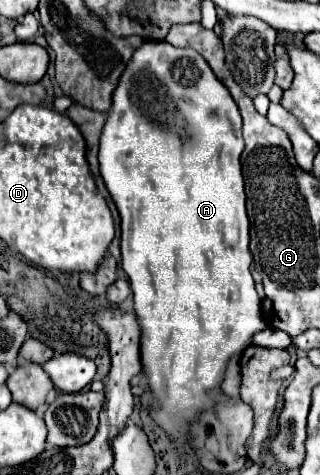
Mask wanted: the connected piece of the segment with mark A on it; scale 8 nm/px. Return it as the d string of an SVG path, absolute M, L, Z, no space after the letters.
M143 42L143 46L133 54L129 68L121 74L121 84L113 94L113 108L107 114L107 122L101 134L101 148L99 148L99 164L101 176L105 186L115 202L119 216L121 216L121 266L129 276L131 290L133 290L133 308L137 314L137 322L141 326L141 364L147 376L147 386L153 396L151 400L151 418L165 428L165 432L173 438L173 444L179 448L183 442L189 444L187 432L189 424L197 420L203 410L213 408L213 398L209 390L217 390L225 378L227 366L237 352L243 352L253 336L261 332L267 324L263 320L261 298L255 290L255 280L249 272L253 262L253 254L249 250L249 218L245 210L245 182L241 172L241 152L243 152L243 136L241 136L241 114L231 98L229 90L217 80L209 64L203 60L201 54L187 48L175 48L167 42Z

